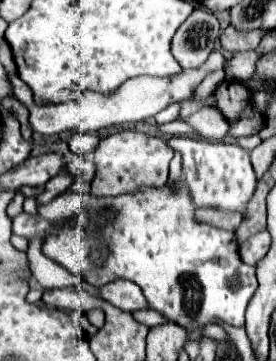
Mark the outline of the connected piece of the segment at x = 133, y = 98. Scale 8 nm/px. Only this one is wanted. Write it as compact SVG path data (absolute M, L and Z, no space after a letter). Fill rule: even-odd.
M212 52L208 62L200 70L183 69L180 76L172 78L152 78L152 76L140 76L124 82L120 88L116 88L112 94L96 94L96 92L80 92L76 100L68 100L64 104L52 104L52 106L30 106L30 126L34 132L42 134L58 134L66 130L78 130L78 132L96 132L114 124L124 122L140 122L146 118L156 116L166 106L180 102L190 96L208 72L222 68L222 52Z

